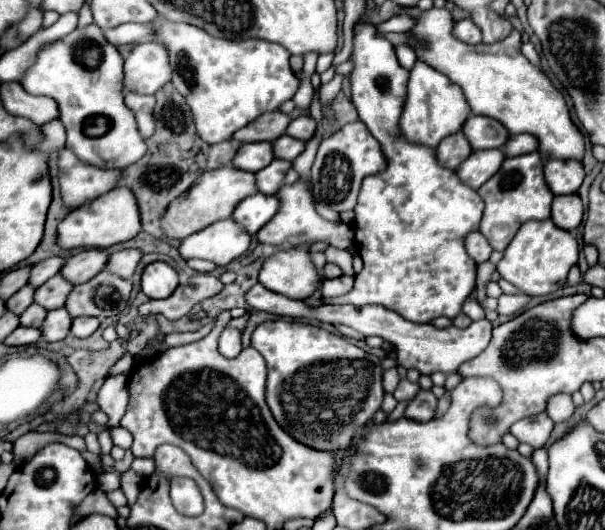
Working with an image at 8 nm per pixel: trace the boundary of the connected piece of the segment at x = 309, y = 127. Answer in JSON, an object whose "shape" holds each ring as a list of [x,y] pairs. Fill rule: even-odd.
{"shape":[[[299,116],[299,118],[295,118],[287,126],[287,132],[285,134],[289,134],[291,138],[301,138],[303,142],[307,142],[315,134],[315,120],[311,116]]]}

